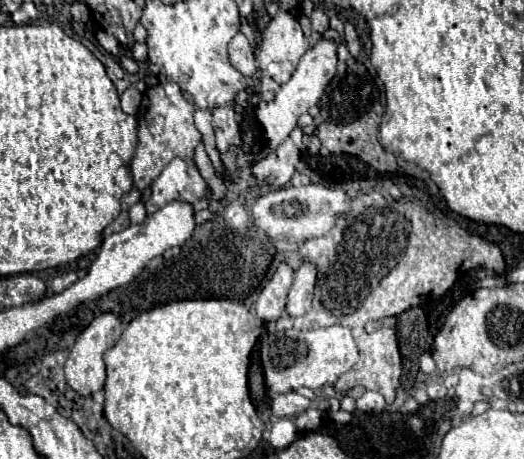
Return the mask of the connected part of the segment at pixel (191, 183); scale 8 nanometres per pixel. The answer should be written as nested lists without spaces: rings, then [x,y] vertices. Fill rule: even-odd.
[[[175,157],[161,171],[161,175],[155,179],[151,187],[147,215],[153,215],[157,209],[165,207],[171,201],[191,203],[195,213],[209,207],[207,183],[193,161],[183,161],[181,157]]]

